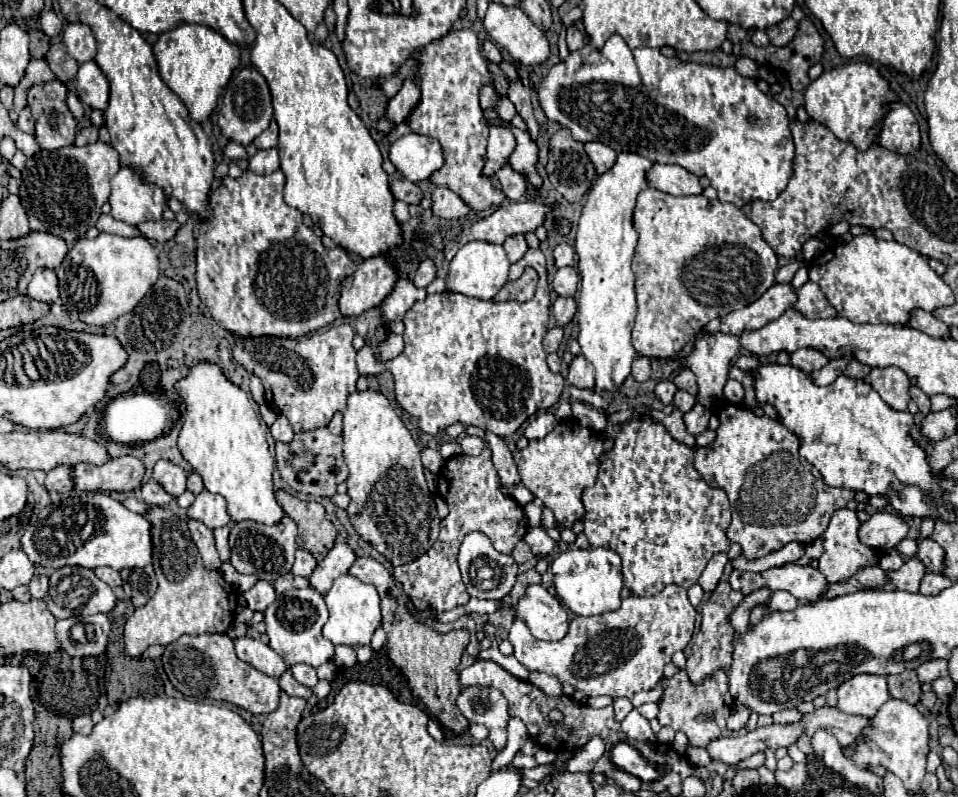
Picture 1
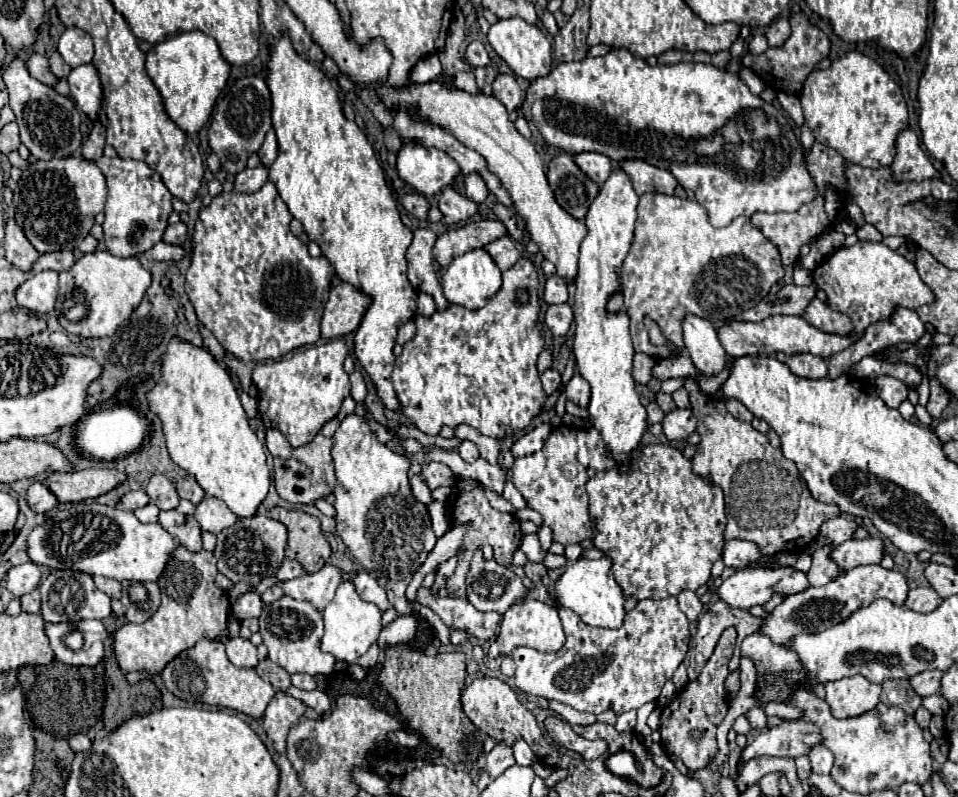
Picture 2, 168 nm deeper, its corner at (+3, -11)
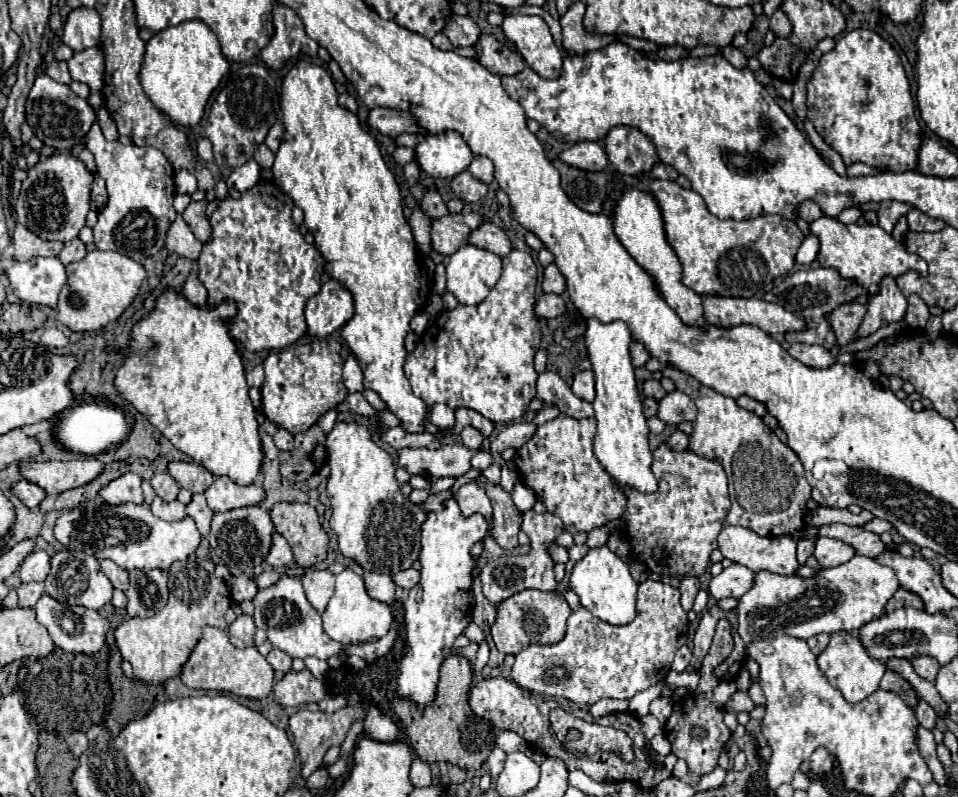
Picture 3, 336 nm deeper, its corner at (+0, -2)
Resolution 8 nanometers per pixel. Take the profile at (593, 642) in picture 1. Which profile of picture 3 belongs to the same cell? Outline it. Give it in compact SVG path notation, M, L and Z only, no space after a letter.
M646 579L638 585L638 603L636 603L636 619L628 625L608 625L600 619L596 619L590 611L580 607L568 617L566 637L560 643L554 645L538 645L532 643L530 647L522 649L516 655L516 661L512 665L512 681L518 683L522 689L550 695L550 697L564 697L578 705L592 705L604 697L612 699L632 699L636 693L648 689L650 685L664 679L670 671L670 665L674 661L674 653L678 647L686 645L688 641L688 617L686 611L680 605L680 591L672 585Z

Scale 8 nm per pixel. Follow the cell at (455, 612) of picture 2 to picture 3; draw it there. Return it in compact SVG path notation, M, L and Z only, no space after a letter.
M414 567L404 569L404 571L398 571L398 573L394 573L392 577L394 577L394 583L396 583L398 587L406 589L406 591L412 589L412 587L416 585L416 581L420 581L420 573L418 573L418 569L414 569Z

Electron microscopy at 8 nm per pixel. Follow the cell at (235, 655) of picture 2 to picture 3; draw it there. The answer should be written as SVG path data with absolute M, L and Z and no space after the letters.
M238 615L236 621L228 627L228 637L234 647L254 647L254 621L248 615Z

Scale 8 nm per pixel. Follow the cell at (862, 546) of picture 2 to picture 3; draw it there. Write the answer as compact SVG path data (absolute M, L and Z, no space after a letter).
M820 537L816 543L816 551L814 551L814 557L818 559L818 565L822 569L830 569L842 563L848 563L854 555L856 551L850 545L830 539L830 537Z

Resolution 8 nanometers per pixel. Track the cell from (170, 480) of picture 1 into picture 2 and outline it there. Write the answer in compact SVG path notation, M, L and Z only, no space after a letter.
M153 474L145 492L159 510L173 510L179 504L179 494L175 484L165 474Z

